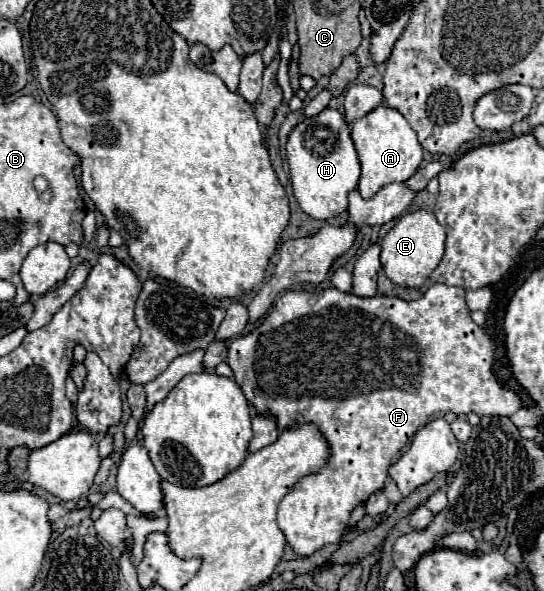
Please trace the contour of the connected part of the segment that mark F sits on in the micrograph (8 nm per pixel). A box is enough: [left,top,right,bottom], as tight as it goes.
[229,285,521,555]

